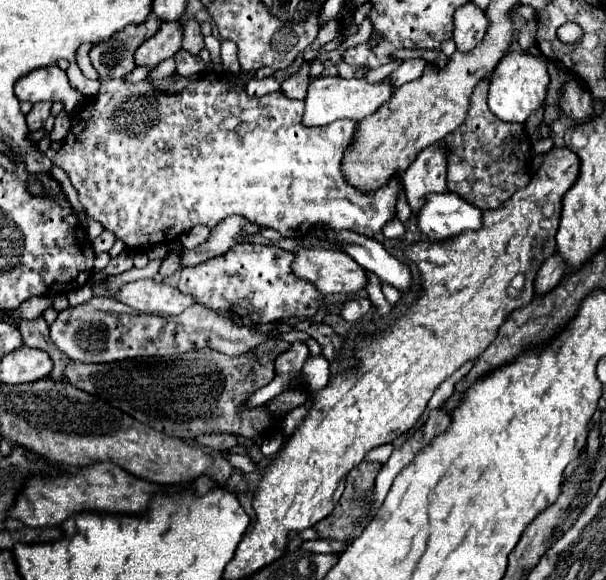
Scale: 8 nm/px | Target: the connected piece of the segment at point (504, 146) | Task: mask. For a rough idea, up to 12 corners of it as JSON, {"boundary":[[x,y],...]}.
{"boundary":[[488,79],[440,143],[448,191],[498,209],[530,181],[524,125],[488,111]]}

